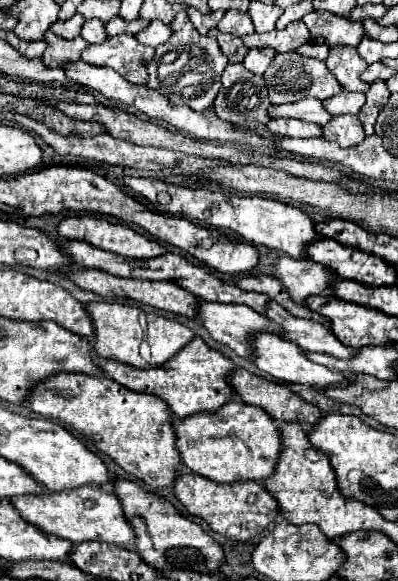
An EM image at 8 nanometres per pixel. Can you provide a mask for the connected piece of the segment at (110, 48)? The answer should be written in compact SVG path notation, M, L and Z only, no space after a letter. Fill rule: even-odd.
M114 36L104 44L94 44L84 50L82 60L92 66L108 66L120 72L132 84L146 84L148 72L146 66L154 56L152 46L136 42L134 36Z

